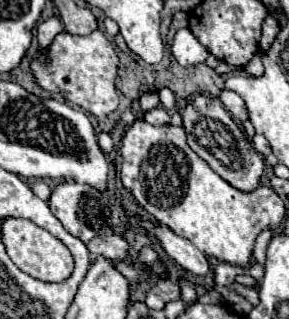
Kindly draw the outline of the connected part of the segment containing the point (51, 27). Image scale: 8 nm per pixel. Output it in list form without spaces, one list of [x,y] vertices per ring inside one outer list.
[[[50,17],[50,19],[46,19],[46,21],[42,21],[42,23],[38,25],[36,39],[38,39],[38,43],[46,49],[46,47],[54,41],[54,37],[56,37],[58,33],[62,33],[62,31],[64,31],[62,21],[60,21],[58,17]]]

